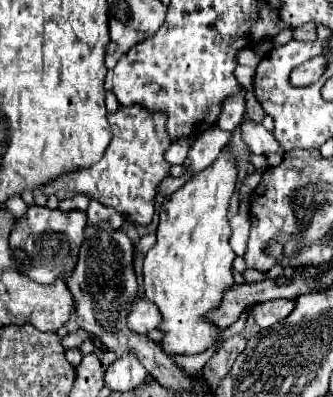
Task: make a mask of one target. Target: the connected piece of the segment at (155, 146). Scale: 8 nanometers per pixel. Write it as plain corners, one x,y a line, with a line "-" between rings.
139,104
119,106
117,112
109,114
109,124
113,136
103,158
85,170
73,170
57,176
45,184
41,192
45,196
55,194
59,200
83,194
87,198
99,200
103,206
111,206
121,214
127,214
129,222
149,224
155,212
153,200
157,186
165,176
169,176
169,164
163,158
165,150
171,146
165,126
167,114
163,110
141,108

